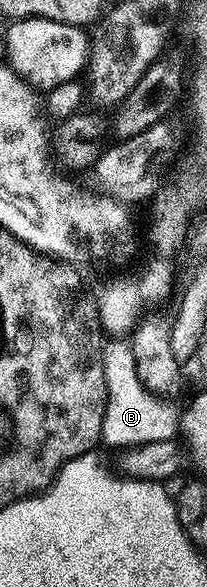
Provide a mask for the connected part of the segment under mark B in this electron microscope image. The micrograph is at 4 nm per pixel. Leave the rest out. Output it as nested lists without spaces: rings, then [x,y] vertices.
[[[110,338],[103,344],[105,387],[108,389],[102,440],[106,445],[129,449],[152,441],[173,439],[181,424],[179,408],[169,398],[146,388],[139,379],[131,342],[127,339]]]

